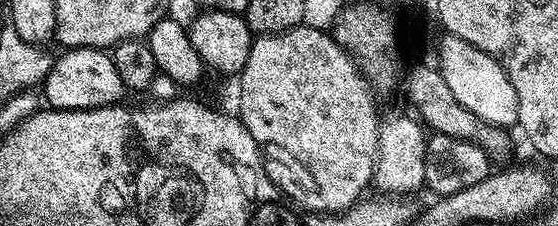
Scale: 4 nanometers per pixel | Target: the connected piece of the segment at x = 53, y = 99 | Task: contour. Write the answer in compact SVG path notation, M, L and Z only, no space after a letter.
M75 46L61 51L62 55L55 57L50 63L50 71L41 83L40 90L46 93L47 107L55 110L86 110L96 106L107 106L119 101L124 94L124 87L120 76L116 72L113 57L105 49L93 46Z

